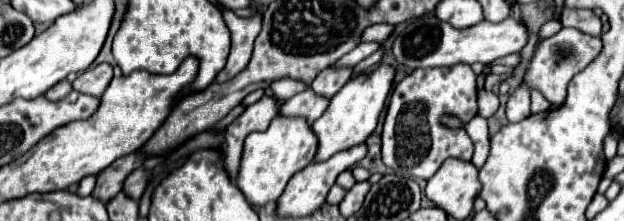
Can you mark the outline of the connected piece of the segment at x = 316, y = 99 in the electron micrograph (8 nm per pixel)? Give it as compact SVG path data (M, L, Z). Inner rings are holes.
M307 88L305 92L289 98L279 112L285 116L305 116L309 122L315 122L327 110L327 106L329 98L319 96L311 88Z

